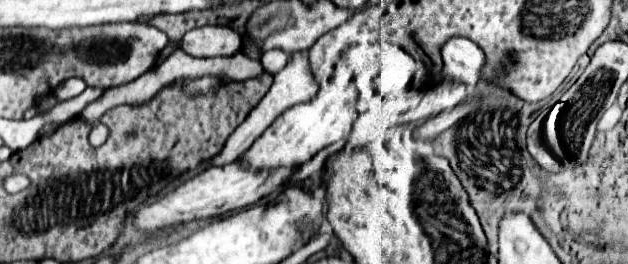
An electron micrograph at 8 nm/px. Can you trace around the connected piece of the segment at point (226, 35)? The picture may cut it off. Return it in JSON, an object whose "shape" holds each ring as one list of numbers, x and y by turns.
{"shape":[[203,26,187,32,179,40,179,48,191,56,233,56,239,50,239,32,227,26]]}

